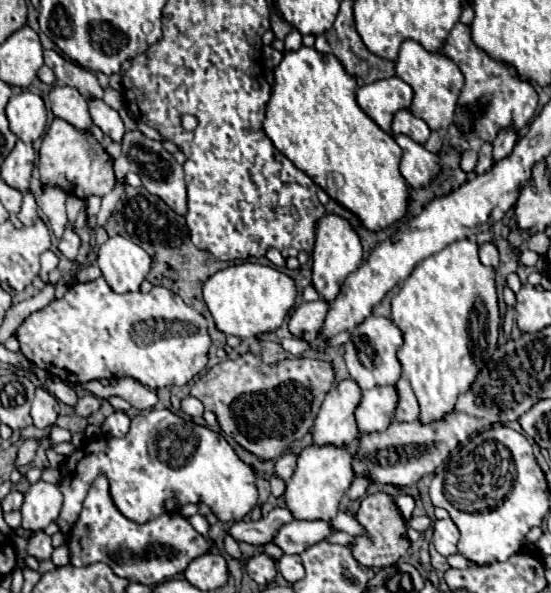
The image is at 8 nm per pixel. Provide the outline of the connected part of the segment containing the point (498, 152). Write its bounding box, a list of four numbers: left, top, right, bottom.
[493,130,517,162]

